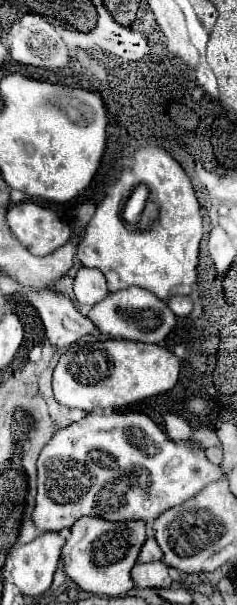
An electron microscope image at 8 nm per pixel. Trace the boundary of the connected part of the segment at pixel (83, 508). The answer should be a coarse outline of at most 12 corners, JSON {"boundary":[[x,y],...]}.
{"boundary":[[91,412],[37,460],[31,520],[143,520],[221,468],[139,412]]}

